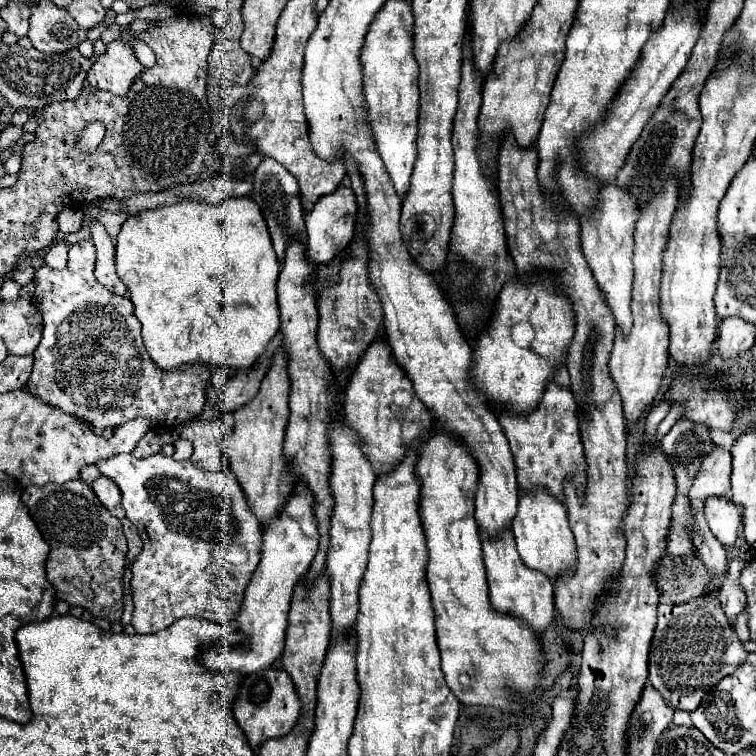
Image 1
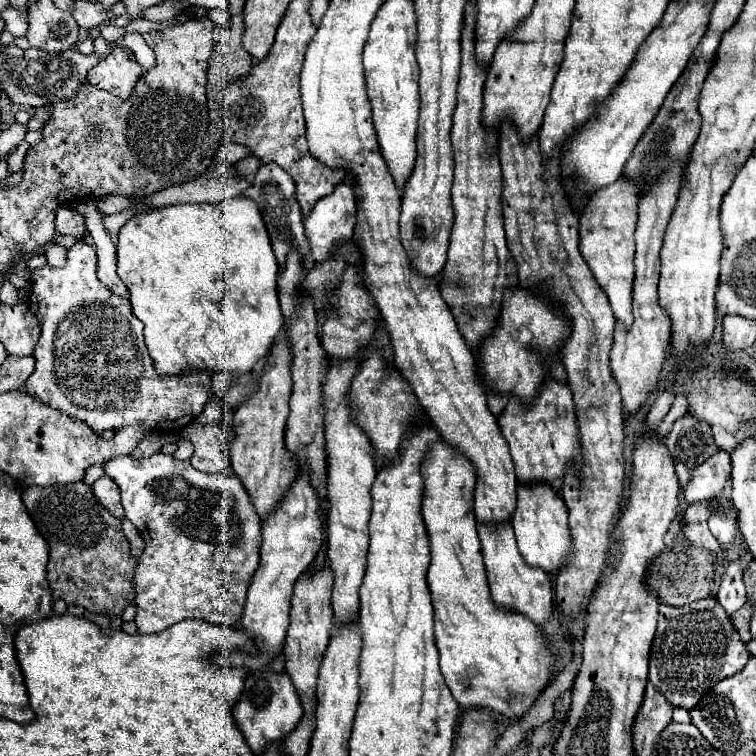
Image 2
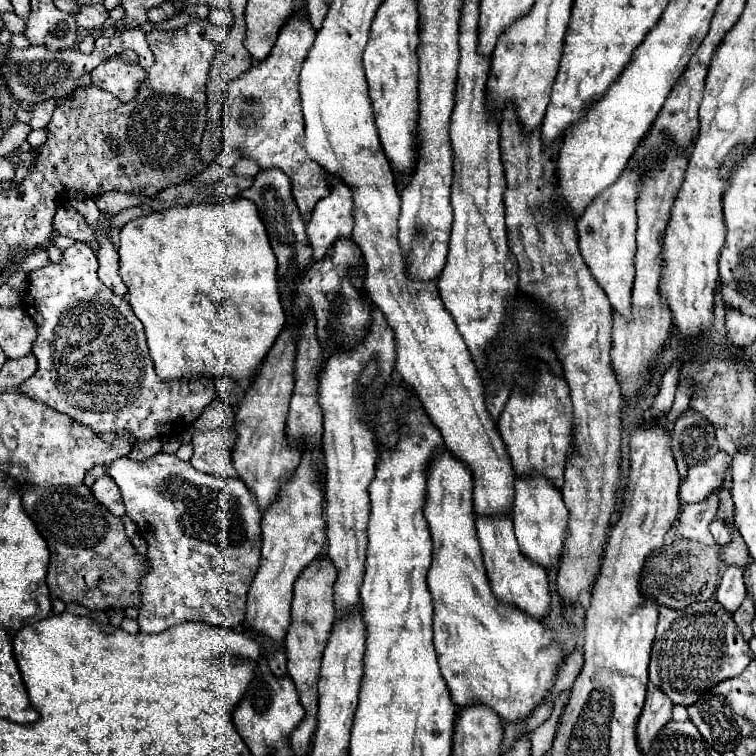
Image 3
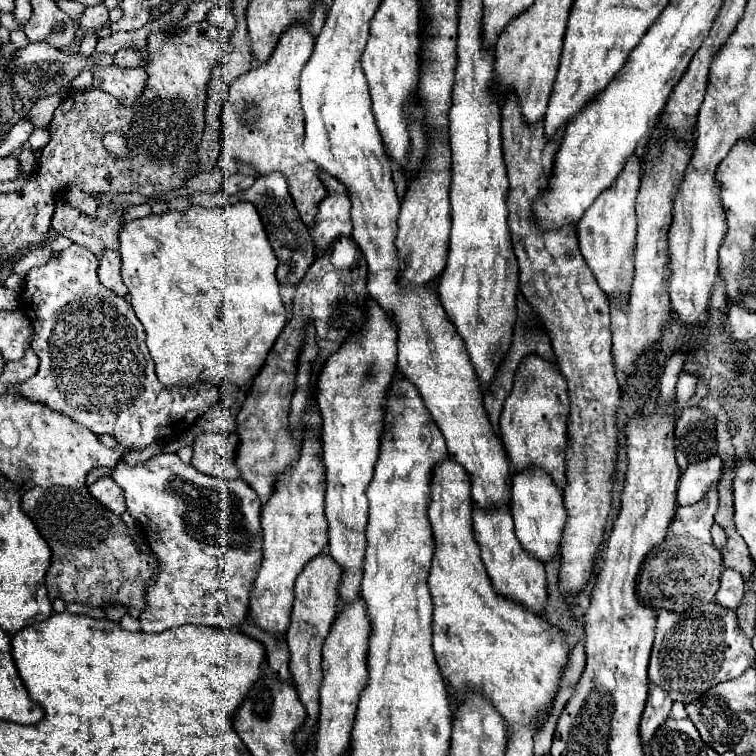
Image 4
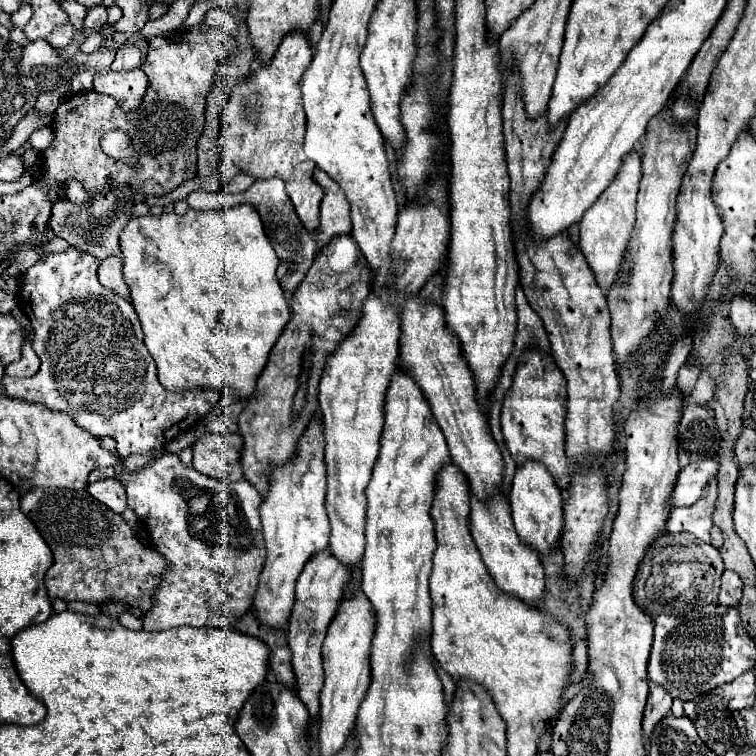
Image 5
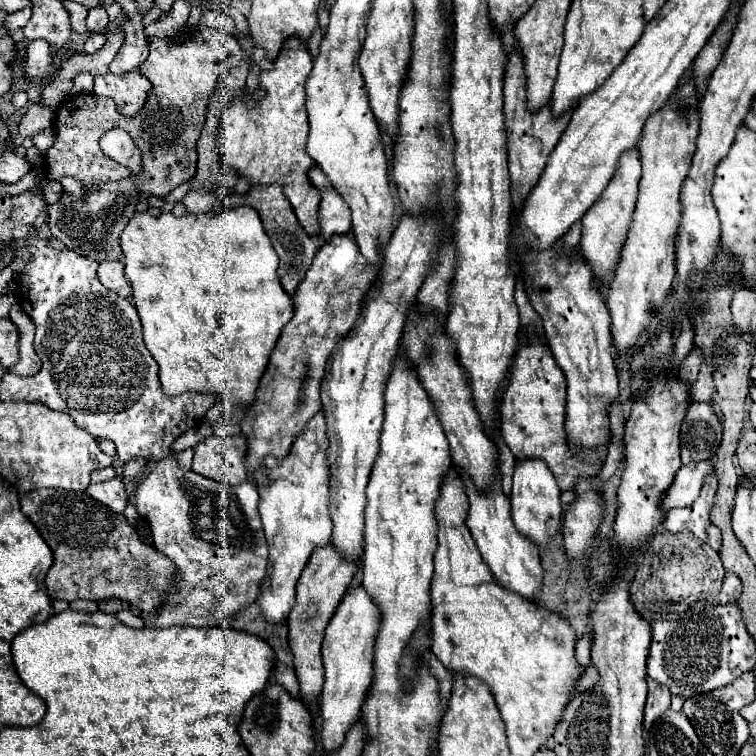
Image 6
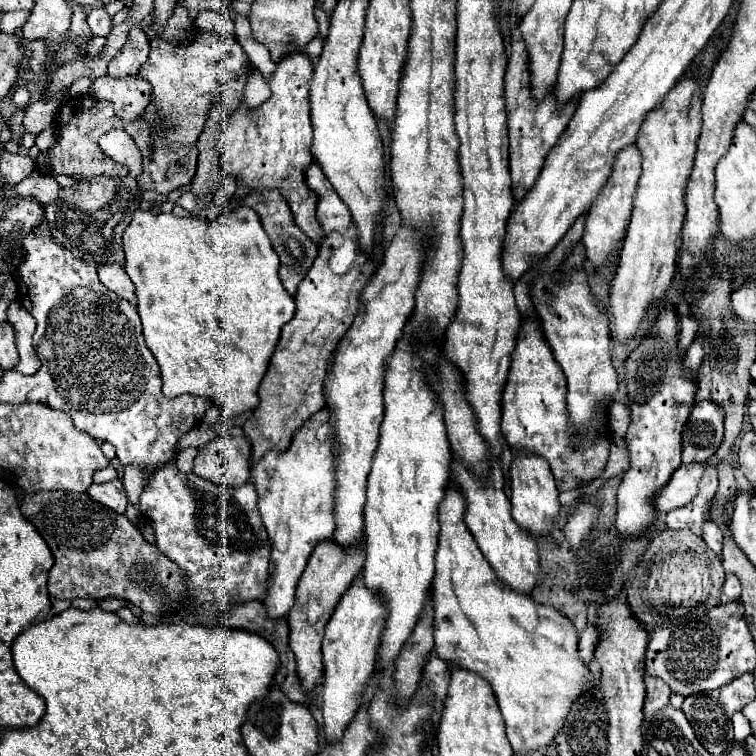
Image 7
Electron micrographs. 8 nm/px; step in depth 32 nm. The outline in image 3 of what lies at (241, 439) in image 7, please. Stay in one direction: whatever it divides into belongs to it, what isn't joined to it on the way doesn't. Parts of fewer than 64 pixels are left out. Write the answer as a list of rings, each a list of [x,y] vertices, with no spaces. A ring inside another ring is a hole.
[[[206,430],[206,432],[196,432],[192,436],[194,444],[194,454],[190,464],[212,476],[222,476],[222,478],[236,478],[236,470],[232,464],[232,448],[236,444],[236,432],[226,432],[226,430]]]

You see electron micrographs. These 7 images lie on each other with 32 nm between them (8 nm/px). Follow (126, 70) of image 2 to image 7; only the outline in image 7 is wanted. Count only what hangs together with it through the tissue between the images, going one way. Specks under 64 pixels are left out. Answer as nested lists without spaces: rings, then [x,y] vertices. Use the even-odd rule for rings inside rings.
[[[100,76],[92,82],[92,92],[98,100],[108,100],[114,106],[114,112],[124,122],[134,122],[142,116],[150,104],[152,86],[142,78],[108,78]]]

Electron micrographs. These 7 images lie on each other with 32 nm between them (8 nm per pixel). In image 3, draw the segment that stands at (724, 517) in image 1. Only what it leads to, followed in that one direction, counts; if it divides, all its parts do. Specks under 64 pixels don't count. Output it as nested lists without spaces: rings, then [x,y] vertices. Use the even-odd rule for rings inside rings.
[[[714,520],[712,526],[710,526],[710,532],[712,532],[718,546],[726,546],[730,542],[730,530],[728,530],[728,526],[724,522]]]

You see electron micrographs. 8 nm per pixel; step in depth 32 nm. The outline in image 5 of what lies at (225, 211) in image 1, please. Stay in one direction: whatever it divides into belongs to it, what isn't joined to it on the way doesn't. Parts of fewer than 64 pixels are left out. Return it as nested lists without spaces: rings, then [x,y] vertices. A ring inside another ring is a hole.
[[[240,204],[240,206],[228,208],[228,210],[218,210],[218,212],[214,212],[214,210],[208,210],[208,212],[188,210],[184,216],[176,216],[174,212],[160,214],[160,216],[152,216],[152,214],[134,216],[120,234],[120,250],[124,256],[124,280],[130,286],[130,300],[132,300],[132,304],[140,316],[140,322],[142,322],[146,348],[152,354],[152,358],[156,360],[160,384],[168,392],[202,388],[202,390],[220,390],[222,398],[226,398],[226,400],[252,398],[254,388],[256,388],[256,380],[268,362],[268,354],[270,354],[274,342],[278,340],[278,336],[282,334],[282,328],[290,320],[290,308],[288,308],[288,302],[286,302],[284,292],[282,292],[278,278],[276,278],[278,258],[276,258],[276,252],[274,252],[274,248],[272,248],[272,244],[264,232],[264,226],[262,226],[256,210],[252,210],[252,206],[248,206],[248,204]]]

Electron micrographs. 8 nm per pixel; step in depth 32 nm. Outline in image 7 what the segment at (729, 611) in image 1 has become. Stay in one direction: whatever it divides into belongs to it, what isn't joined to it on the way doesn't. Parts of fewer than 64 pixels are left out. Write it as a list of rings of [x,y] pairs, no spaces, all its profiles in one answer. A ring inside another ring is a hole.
[[[726,574],[726,582],[722,586],[720,602],[722,604],[728,604],[728,602],[738,600],[738,598],[740,598],[740,580],[734,574]]]

